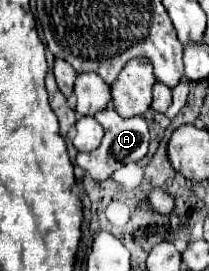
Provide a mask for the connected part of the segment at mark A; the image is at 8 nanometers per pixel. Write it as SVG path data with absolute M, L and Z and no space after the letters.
M111 107L99 111L95 115L95 119L103 125L105 129L105 137L103 137L103 143L99 145L99 149L91 151L91 153L77 154L75 163L87 171L95 181L105 181L113 175L113 171L117 171L121 165L125 163L131 163L131 161L139 161L147 155L147 145L149 145L149 127L147 127L147 121L143 117L131 117L131 119L123 119L119 117L119 113Z

